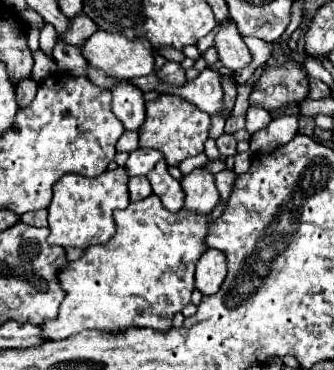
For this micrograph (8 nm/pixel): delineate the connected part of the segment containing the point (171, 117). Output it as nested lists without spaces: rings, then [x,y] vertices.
[[[161,94],[159,98],[147,102],[147,118],[139,130],[139,146],[141,148],[157,148],[163,152],[165,162],[171,166],[179,166],[185,158],[197,156],[203,152],[203,144],[209,138],[211,116],[191,102],[179,96]]]

